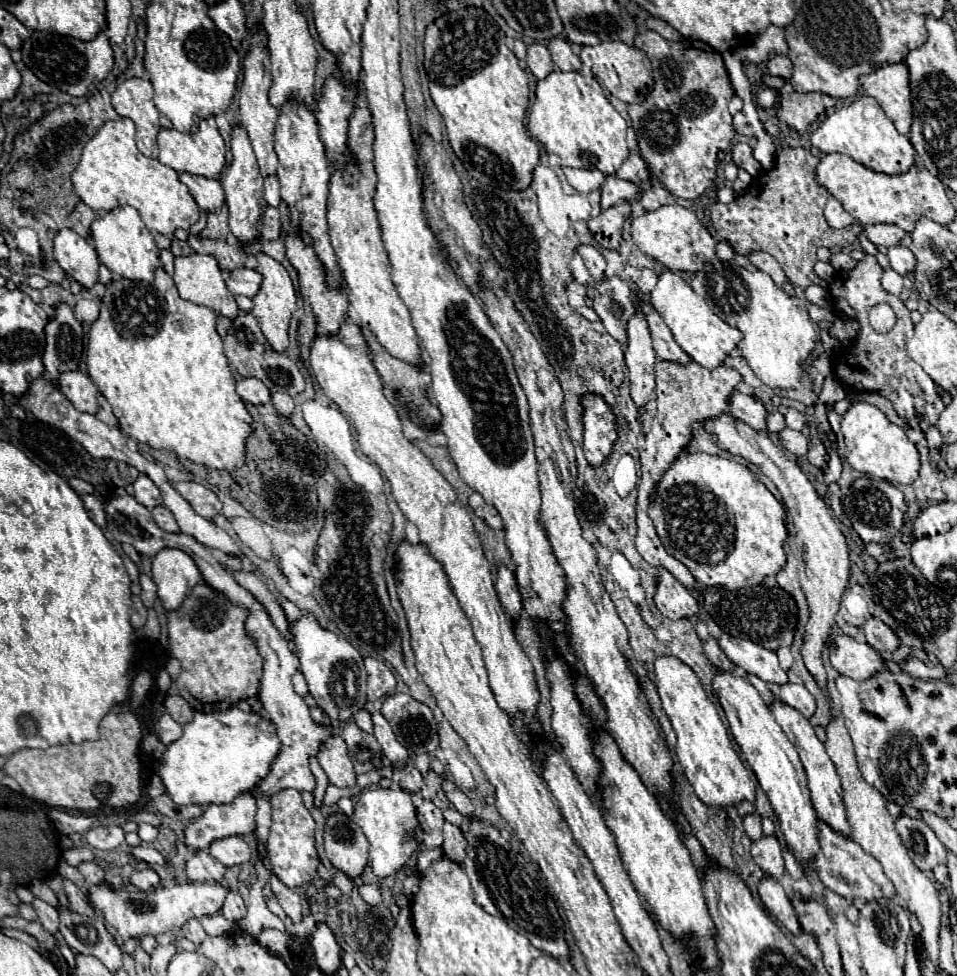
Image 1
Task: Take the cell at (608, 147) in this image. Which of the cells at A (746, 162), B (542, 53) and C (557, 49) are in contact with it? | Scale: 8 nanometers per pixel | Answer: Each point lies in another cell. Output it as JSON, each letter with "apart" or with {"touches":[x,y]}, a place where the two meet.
{"A":"apart","B":{"touches":[547,75]},"C":{"touches":[569,71]}}

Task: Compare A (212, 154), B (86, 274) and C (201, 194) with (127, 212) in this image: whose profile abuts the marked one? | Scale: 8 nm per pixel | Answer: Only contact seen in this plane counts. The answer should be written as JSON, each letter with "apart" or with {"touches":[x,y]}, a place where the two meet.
{"A":"apart","B":{"touches":[95,250]},"C":"apart"}

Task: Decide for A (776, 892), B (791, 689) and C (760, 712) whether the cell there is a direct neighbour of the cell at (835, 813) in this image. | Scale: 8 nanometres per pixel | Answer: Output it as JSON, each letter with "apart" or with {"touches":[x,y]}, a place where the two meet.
{"A":"apart","B":{"touches":[793,708]},"C":{"touches":[799,760]}}

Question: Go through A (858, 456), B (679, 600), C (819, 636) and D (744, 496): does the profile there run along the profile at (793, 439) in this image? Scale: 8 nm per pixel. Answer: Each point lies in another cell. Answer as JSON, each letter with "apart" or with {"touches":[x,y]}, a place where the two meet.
{"A":"apart","B":"apart","C":{"touches":[782,447]},"D":"apart"}

